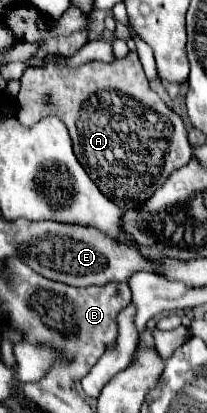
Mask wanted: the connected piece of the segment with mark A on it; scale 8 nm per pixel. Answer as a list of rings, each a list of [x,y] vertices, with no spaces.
[[[136,50],[125,59],[117,59],[113,63],[93,61],[79,66],[79,69],[67,69],[59,65],[27,69],[21,77],[17,103],[17,117],[27,127],[49,115],[55,115],[65,123],[79,163],[99,187],[99,191],[103,191],[105,197],[109,197],[121,211],[139,209],[175,169],[183,167],[191,159],[187,131],[181,117],[173,109],[169,109],[161,101],[161,97],[149,87]]]

